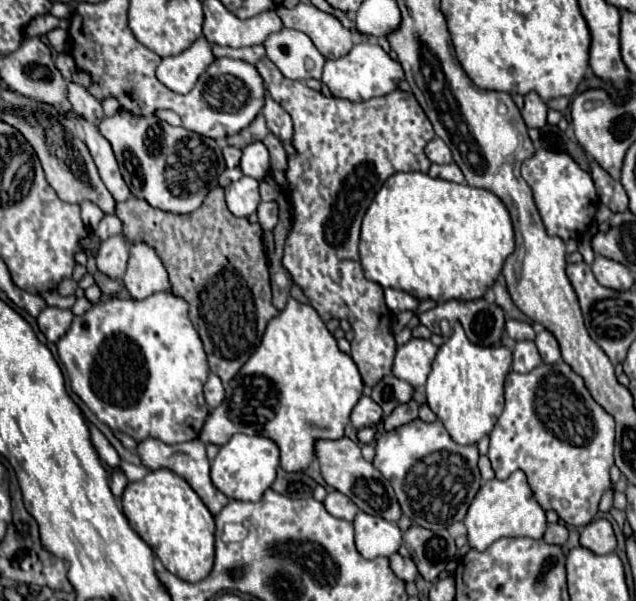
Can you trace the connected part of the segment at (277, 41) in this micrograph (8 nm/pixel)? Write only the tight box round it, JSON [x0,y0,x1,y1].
[263,29,325,79]

